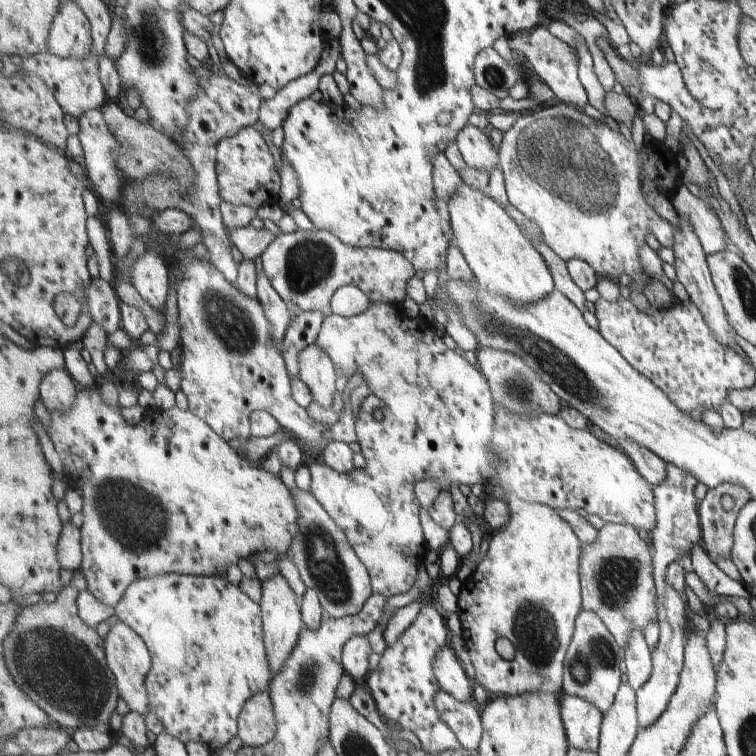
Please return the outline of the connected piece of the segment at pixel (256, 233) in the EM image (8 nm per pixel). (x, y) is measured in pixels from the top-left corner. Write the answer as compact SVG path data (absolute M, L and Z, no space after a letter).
M239 227L229 232L233 244L237 246L243 258L254 259L262 256L264 250L279 236L267 228Z

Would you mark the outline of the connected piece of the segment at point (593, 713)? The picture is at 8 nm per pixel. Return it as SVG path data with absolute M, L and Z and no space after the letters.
M566 695L562 698L562 714L571 746L599 750L604 714L598 706L585 697Z

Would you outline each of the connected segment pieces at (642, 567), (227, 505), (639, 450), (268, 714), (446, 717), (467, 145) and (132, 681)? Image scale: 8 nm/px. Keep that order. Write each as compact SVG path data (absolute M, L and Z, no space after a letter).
M605 523L594 543L584 544L580 566L582 580L582 602L585 609L593 609L612 631L617 642L626 650L633 632L643 631L657 620L655 604L655 574L652 544L639 536L638 528L631 523Z
M79 386L78 395L74 408L66 413L51 413L52 430L50 431L51 440L59 454L64 466L66 480L70 488L80 490L84 496L84 507L82 510L83 524L82 530L82 549L84 561L80 568L87 582L87 590L93 593L103 604L116 607L124 597L129 585L138 578L147 578L157 575L171 573L186 575L224 575L230 566L236 565L241 558L249 559L263 551L271 551L275 555L285 556L290 551L291 545L300 533L301 509L293 491L280 475L275 476L265 469L251 464L245 456L242 456L232 447L230 441L221 438L216 430L213 430L209 423L199 418L187 408L171 407L159 412L159 416L143 416L141 422L136 425L127 424L127 420L121 416L122 407L105 406L99 389L94 386L82 388Z
M621 441L619 446L653 486L660 485L665 480L668 473L667 463L658 454L635 441Z
M268 691L253 695L240 714L238 736L244 746L258 747L275 736L272 696Z
M443 689L435 696L436 707L443 722L447 723L469 750L480 748L483 734L481 708L473 701L460 701Z
M468 124L457 135L459 145L467 165L473 168L484 168L487 174L500 168L499 149L495 150L489 140L488 129L479 130Z
M117 622L116 624L112 623L107 636L104 638L104 645L108 665L116 676L119 698L126 700L131 711L147 715L150 702L148 690L146 689L146 677L152 668L152 656L144 638L141 638L141 635L137 634L133 627L123 622Z

